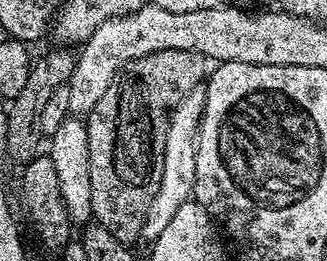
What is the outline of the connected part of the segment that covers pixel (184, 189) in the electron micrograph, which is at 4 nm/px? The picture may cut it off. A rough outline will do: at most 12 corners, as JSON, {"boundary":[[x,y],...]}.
{"boundary":[[199,84],[173,109],[159,192],[141,238],[152,240],[193,198],[197,132]]}

